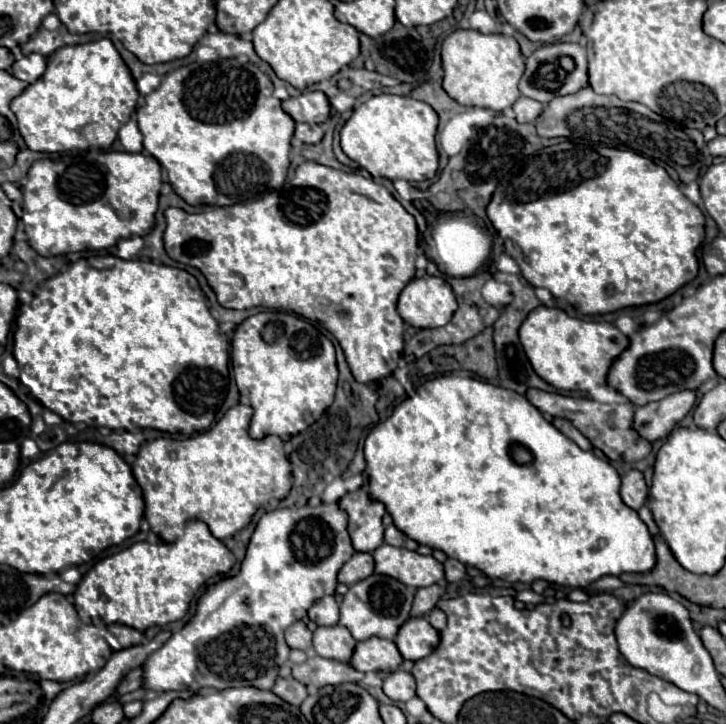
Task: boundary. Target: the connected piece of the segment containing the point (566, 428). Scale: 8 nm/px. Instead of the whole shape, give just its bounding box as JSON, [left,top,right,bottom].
[552,418,594,450]

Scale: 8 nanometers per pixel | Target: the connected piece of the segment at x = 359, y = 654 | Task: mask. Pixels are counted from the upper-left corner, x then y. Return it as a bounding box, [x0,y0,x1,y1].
[350,638,402,672]

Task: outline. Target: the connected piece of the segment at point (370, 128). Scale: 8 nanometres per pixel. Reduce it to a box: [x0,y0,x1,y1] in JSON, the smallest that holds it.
[340,94,438,182]

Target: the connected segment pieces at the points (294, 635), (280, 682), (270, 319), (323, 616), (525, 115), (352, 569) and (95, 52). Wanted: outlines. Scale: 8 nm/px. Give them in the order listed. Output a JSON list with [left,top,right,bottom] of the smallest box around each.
[[286,620,312,652],[272,678,308,706],[230,310,339,439],[308,596,338,626],[512,96,544,122],[338,552,374,586],[10,38,138,152]]

